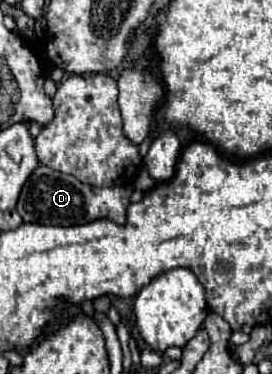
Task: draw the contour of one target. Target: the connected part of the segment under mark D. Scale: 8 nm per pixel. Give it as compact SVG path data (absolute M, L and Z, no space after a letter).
M39 164L21 190L17 212L21 214L23 222L45 224L45 226L77 226L77 224L87 224L103 218L115 224L125 224L131 194L133 194L131 186L97 188L97 186L79 182L71 174L63 174Z

